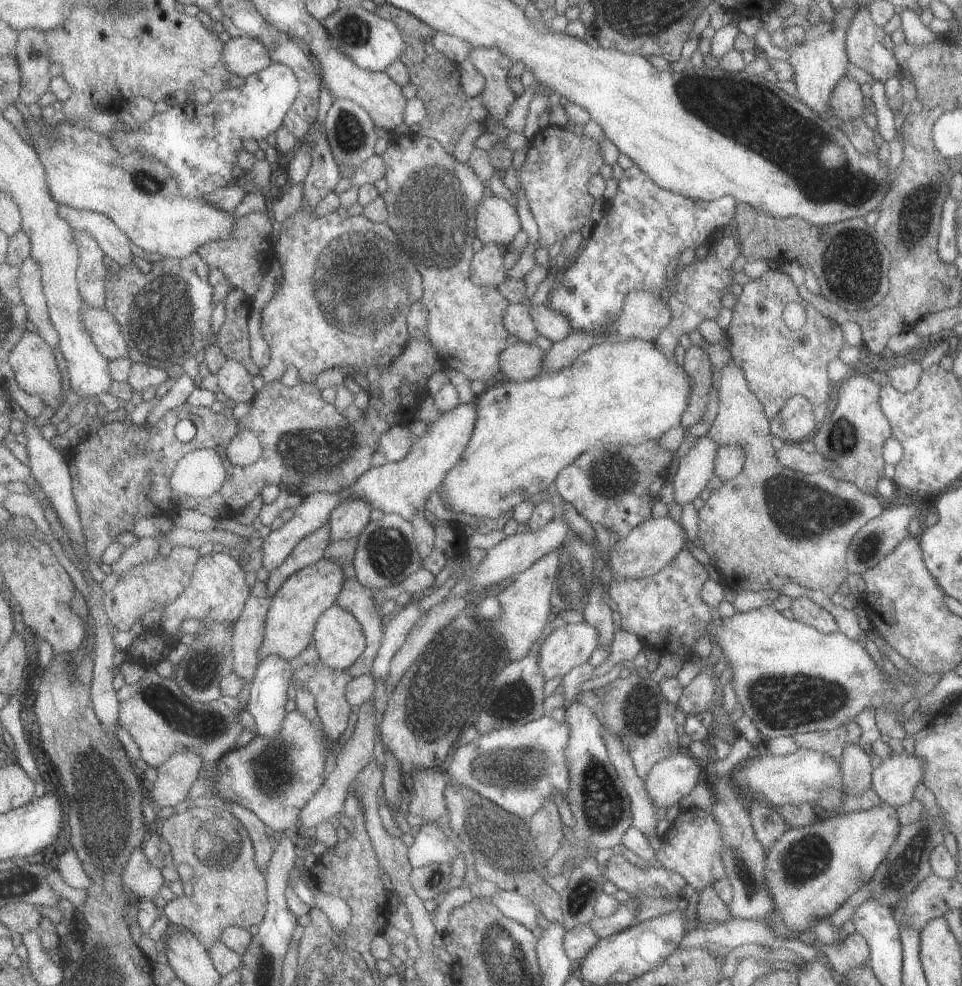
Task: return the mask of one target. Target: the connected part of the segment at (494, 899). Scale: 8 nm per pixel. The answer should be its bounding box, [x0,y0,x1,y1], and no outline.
[487,889,541,931]

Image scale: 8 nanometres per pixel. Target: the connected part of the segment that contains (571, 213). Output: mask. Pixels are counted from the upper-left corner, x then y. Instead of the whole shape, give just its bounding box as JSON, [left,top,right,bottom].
[517,125,605,247]

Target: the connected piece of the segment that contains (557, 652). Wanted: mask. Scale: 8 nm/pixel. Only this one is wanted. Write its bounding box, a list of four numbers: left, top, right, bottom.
[538,622,598,680]

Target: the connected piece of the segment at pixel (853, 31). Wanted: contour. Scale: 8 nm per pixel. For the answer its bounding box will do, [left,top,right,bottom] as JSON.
[845,5,902,82]

